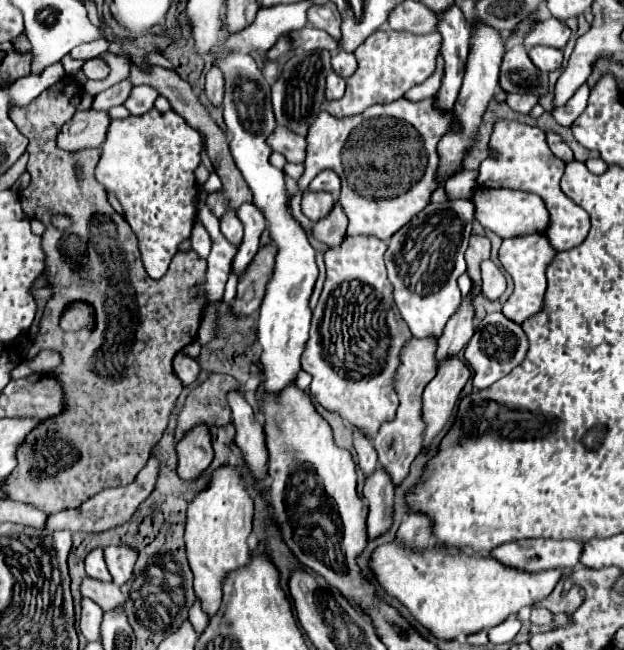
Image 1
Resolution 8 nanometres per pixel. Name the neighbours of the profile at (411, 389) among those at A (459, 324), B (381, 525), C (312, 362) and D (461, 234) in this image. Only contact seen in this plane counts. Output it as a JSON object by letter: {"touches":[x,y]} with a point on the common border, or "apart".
{"A":{"touches":[435,351]},"B":{"touches":[387,473]},"C":{"touches":[394,389]},"D":{"touches":[425,336]}}

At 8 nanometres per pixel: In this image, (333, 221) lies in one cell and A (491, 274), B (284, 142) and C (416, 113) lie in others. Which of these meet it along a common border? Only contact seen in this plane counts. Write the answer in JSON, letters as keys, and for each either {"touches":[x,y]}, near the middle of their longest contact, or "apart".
{"A":"apart","B":"apart","C":{"touches":[347,218]}}

